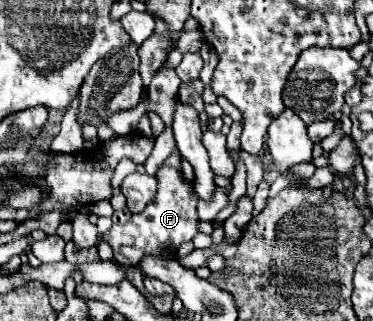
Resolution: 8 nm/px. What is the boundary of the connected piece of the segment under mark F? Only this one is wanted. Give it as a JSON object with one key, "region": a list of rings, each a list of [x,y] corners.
{"region":[[[174,151],[168,155],[168,159],[160,165],[156,173],[158,193],[154,201],[150,201],[142,213],[132,215],[128,223],[112,225],[112,229],[104,235],[104,241],[112,247],[118,263],[136,265],[144,255],[160,255],[162,245],[172,243],[174,247],[178,247],[184,241],[192,241],[192,237],[198,233],[198,215],[196,215],[198,197],[194,193],[192,183],[186,181],[180,171],[182,171],[182,155]]]}

